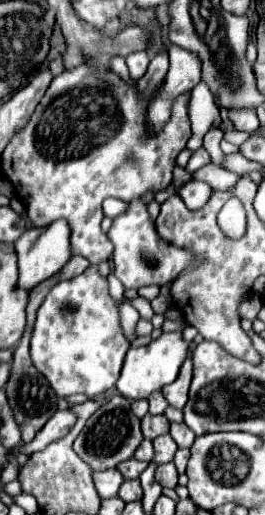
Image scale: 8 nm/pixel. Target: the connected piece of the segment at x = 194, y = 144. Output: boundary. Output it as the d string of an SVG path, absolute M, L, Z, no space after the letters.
M199 83L193 91L191 91L191 101L189 101L191 113L191 139L187 141L187 147L191 151L197 151L203 143L203 135L211 129L211 127L219 127L221 125L221 117L219 117L219 107L213 101L211 91L205 83Z

